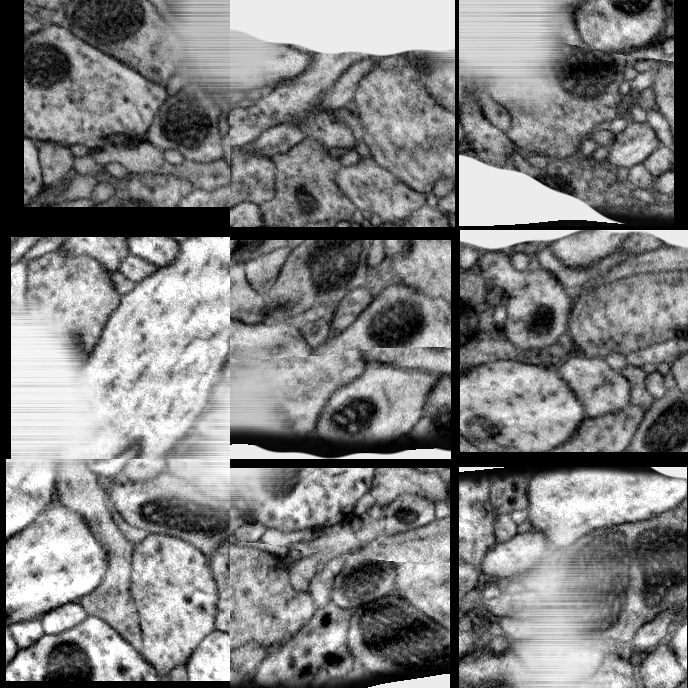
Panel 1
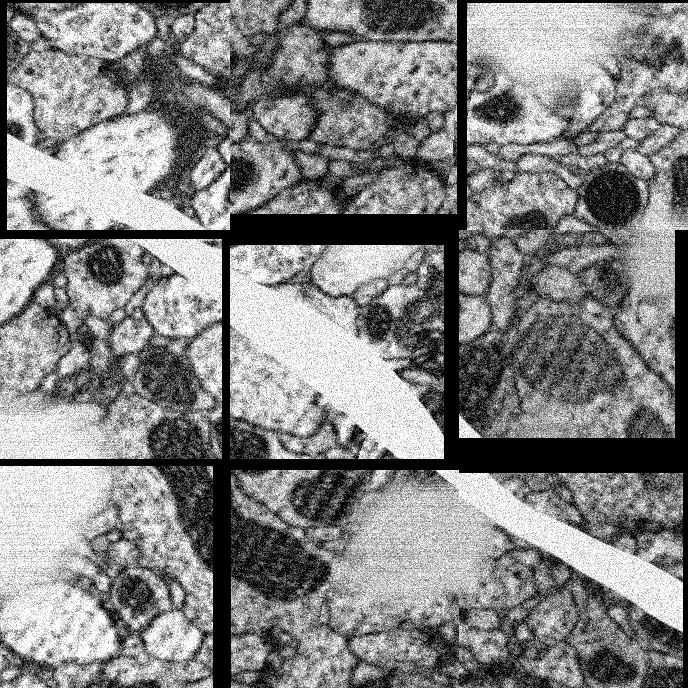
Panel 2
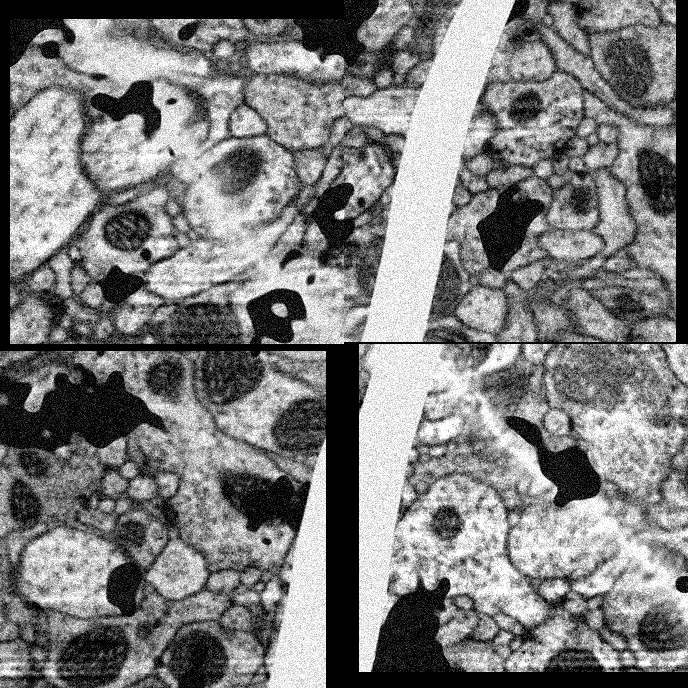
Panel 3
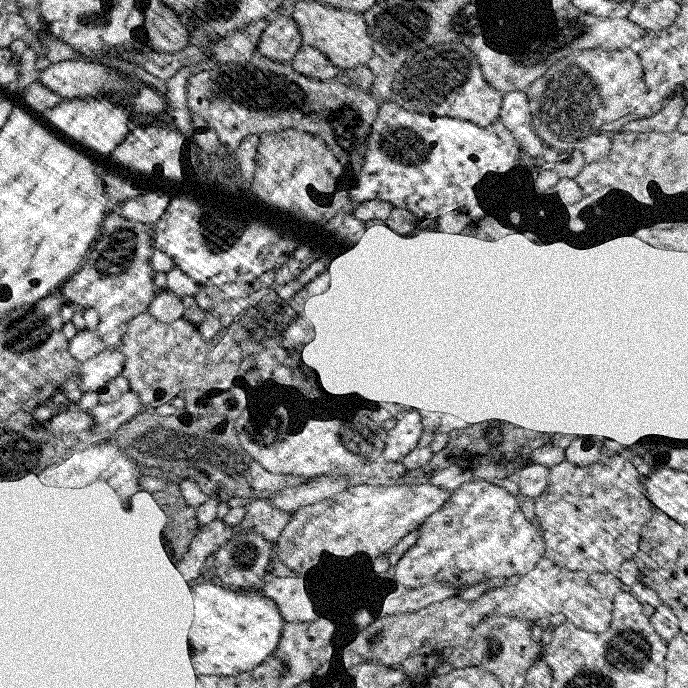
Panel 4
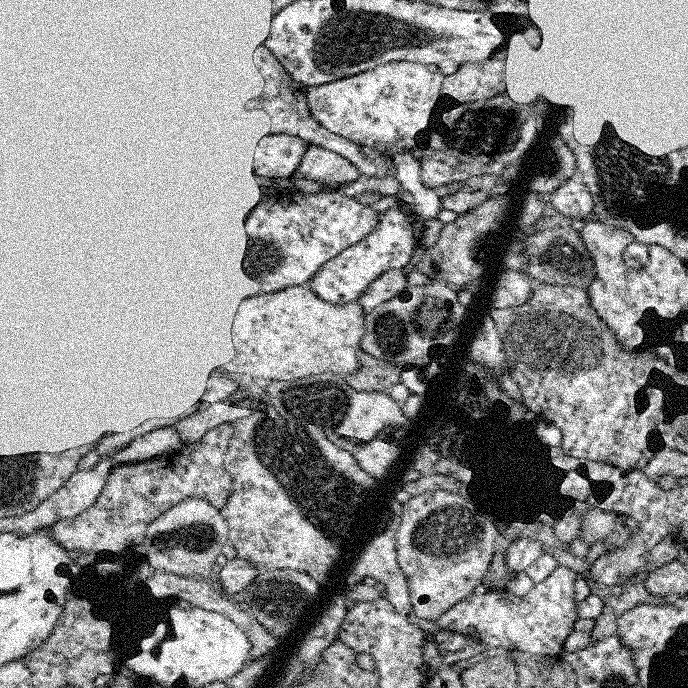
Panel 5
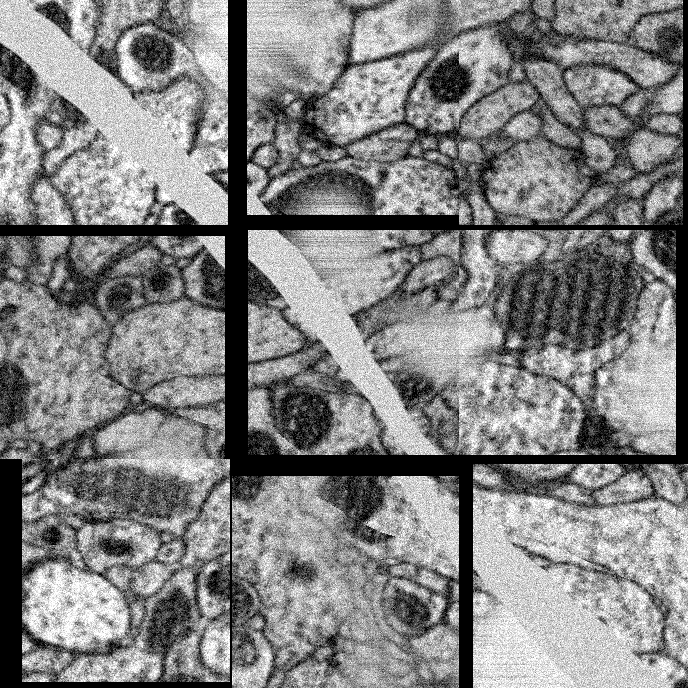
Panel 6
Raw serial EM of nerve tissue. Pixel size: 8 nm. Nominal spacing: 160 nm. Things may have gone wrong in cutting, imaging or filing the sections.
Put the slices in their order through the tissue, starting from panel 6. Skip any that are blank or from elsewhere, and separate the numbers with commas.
6, 5, 2, 3, 4, 1

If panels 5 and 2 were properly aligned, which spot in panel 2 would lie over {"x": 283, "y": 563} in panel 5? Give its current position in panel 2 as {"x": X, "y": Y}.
{"x": 147, "y": 562}

